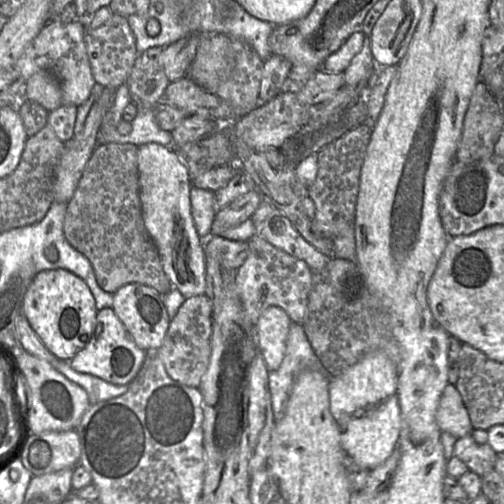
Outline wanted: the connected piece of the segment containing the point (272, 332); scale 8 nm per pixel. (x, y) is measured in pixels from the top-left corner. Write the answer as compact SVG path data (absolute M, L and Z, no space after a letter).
M277 306L266 308L256 325L257 348L268 371L274 371L281 365L291 320L287 313Z

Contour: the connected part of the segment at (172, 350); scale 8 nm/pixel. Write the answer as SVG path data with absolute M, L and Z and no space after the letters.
M206 294L185 299L176 315L170 320L158 353L168 376L189 387L198 388L211 353L212 303Z

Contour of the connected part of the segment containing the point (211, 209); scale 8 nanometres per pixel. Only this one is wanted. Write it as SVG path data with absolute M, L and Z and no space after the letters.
M192 186L190 194L191 214L200 238L211 235L211 225L218 211L214 199L215 192Z

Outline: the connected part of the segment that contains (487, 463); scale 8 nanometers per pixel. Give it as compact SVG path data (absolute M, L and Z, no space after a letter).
M467 435L456 441L453 456L459 458L469 471L482 478L495 470L498 455L487 443L479 445L474 441L472 435Z

